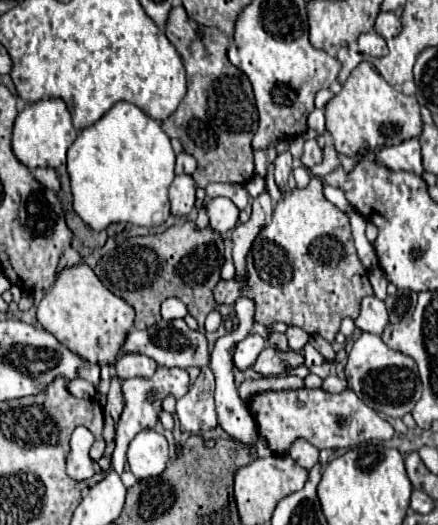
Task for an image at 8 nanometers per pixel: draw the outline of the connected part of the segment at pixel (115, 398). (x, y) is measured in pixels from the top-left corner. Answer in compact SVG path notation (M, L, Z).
M115 376L111 379L110 389L107 393L107 404L104 407L104 412L114 419L115 429L117 428L122 409L124 409L124 399L121 389L121 380Z

